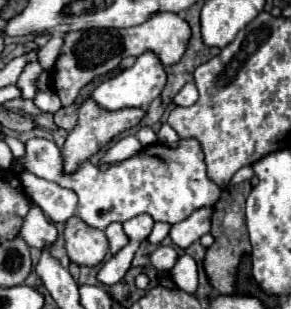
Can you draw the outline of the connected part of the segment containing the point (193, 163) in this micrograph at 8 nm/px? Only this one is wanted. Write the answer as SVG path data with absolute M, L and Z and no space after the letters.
M31 138L25 142L21 168L73 190L78 197L77 216L87 226L99 230L105 230L111 222L127 222L139 214L149 214L155 222L177 224L199 208L213 208L221 196L221 188L207 176L205 156L195 138L181 138L175 148L155 142L123 162L109 164L105 170L85 162L71 176L63 176L61 150L55 142L47 138Z

